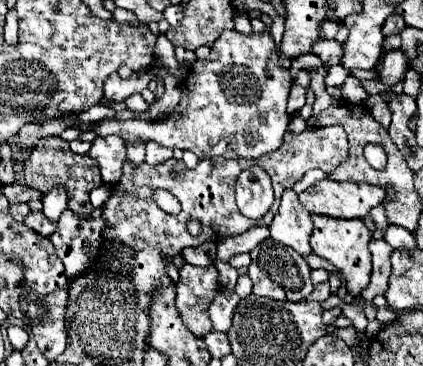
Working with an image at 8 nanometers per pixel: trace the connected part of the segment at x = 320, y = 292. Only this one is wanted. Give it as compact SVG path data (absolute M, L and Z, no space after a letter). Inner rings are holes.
M322 282L318 286L314 286L314 292L306 298L306 300L316 300L316 302L324 302L330 296L330 284Z

